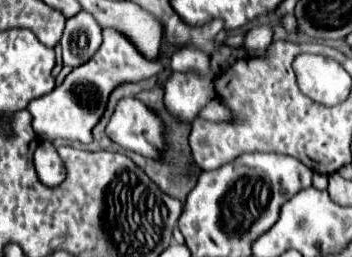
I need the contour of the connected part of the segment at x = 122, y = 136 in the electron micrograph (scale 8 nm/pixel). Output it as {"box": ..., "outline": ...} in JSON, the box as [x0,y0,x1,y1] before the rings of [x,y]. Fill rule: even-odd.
{"box":[106,97,164,157],"outline":[[[122,97],[106,125],[106,135],[122,149],[158,157],[164,149],[160,119],[138,99]]]}

